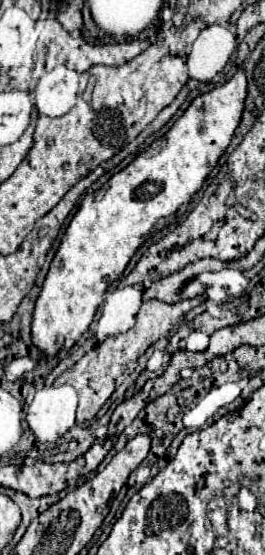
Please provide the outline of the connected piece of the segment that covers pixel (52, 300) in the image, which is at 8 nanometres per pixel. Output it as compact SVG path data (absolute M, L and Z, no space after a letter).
M237 70L235 76L229 82L225 82L221 88L213 88L211 92L197 96L191 102L191 106L185 110L185 114L173 124L173 128L163 138L155 140L149 148L145 148L127 168L113 174L107 180L107 184L103 184L99 190L83 198L77 214L71 218L63 234L61 246L49 266L47 278L41 286L41 294L35 302L35 312L31 322L31 342L45 356L51 358L61 348L69 350L89 330L95 318L95 312L105 298L107 286L123 274L131 256L149 238L159 218L168 219L171 223L187 211L193 194L203 186L205 178L211 174L221 154L229 146L233 132L241 120L245 96L247 96L247 78L243 70Z

